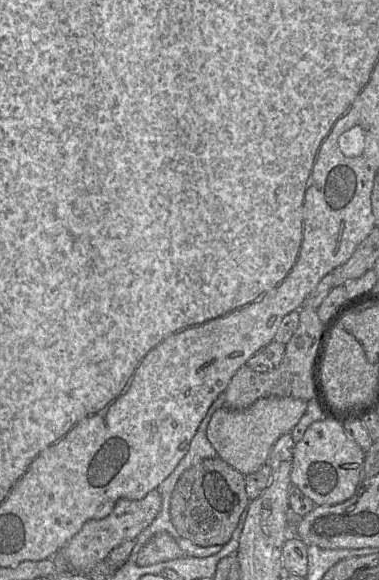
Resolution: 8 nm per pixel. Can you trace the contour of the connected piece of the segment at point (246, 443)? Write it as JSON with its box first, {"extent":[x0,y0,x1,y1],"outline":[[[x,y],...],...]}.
{"extent":[207,397,307,476],"outline":[[[266,397],[242,410],[220,408],[214,412],[207,427],[207,438],[218,453],[218,457],[244,476],[258,471],[267,463],[275,442],[284,434],[291,433],[307,409],[307,402],[292,397]]]}

